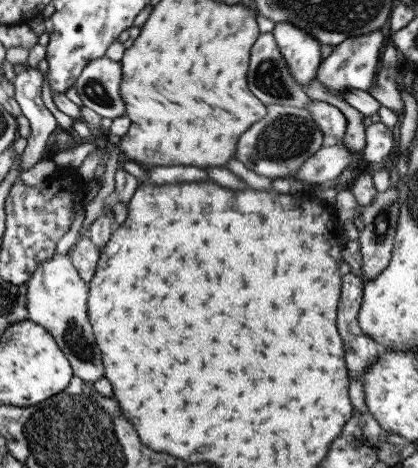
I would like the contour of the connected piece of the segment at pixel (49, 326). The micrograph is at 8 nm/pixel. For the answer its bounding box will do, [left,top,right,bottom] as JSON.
[25,254,105,384]

